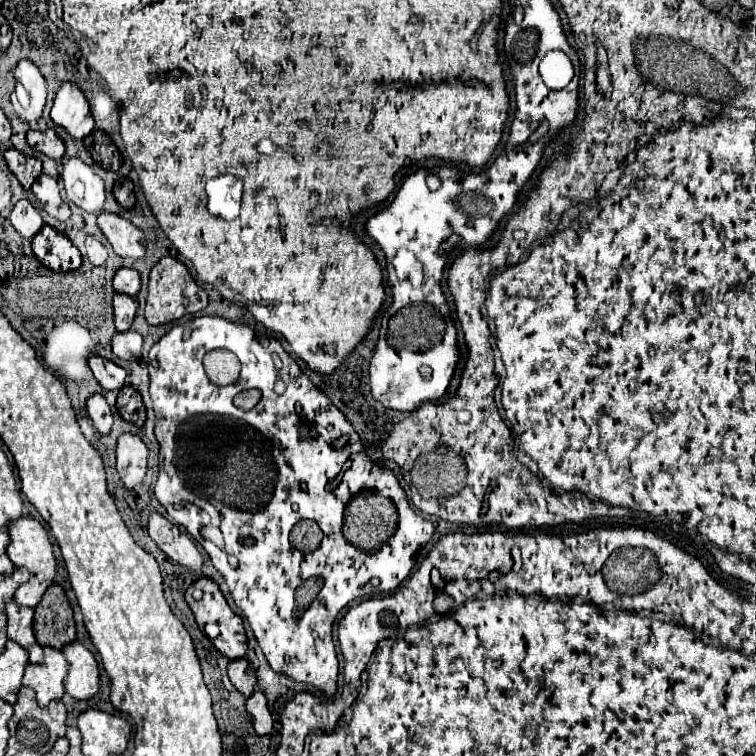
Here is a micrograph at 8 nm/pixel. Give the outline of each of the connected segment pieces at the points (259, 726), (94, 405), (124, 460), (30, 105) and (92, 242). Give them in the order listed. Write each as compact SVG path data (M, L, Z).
M254 691L248 701L246 701L246 709L252 717L252 725L256 729L258 735L268 735L274 727L274 719L270 715L270 709L268 709L268 703L266 703L266 697L262 691Z
M92 395L86 401L86 413L92 419L94 427L98 429L100 435L108 435L110 427L112 427L112 413L110 407L106 403L106 399L102 395Z
M132 433L120 435L116 449L116 469L126 489L134 489L136 485L142 483L146 467L148 467L146 443Z
M22 59L16 65L14 77L16 77L16 91L12 93L14 113L34 127L46 105L46 79L38 71L38 67L28 59Z
M86 237L86 251L88 251L90 263L94 263L94 265L104 265L108 259L106 247L96 237Z

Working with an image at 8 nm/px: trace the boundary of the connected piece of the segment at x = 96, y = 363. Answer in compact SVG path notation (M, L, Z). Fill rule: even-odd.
M98 355L90 357L88 363L90 363L90 369L92 369L96 381L98 381L106 391L116 391L116 389L122 389L122 387L124 387L126 371L124 371L120 365L112 363L112 361L104 359L104 357L98 357Z

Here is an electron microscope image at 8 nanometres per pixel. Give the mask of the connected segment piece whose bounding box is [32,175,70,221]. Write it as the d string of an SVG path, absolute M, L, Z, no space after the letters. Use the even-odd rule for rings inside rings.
M40 175L34 185L32 185L32 193L36 195L36 199L40 201L42 209L60 219L60 221L68 221L70 219L70 207L68 203L62 201L60 197L60 189L58 189L58 183L54 177L48 177L48 175Z

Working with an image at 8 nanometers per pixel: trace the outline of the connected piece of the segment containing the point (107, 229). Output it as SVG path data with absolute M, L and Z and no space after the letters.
M102 213L98 217L98 225L118 257L142 259L146 255L144 233L136 225L132 225L128 219L114 213Z

